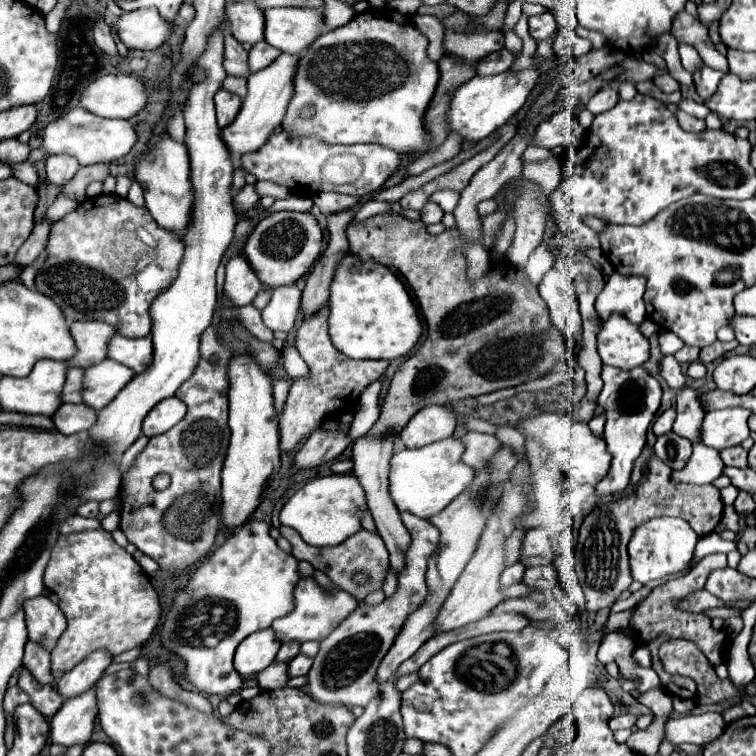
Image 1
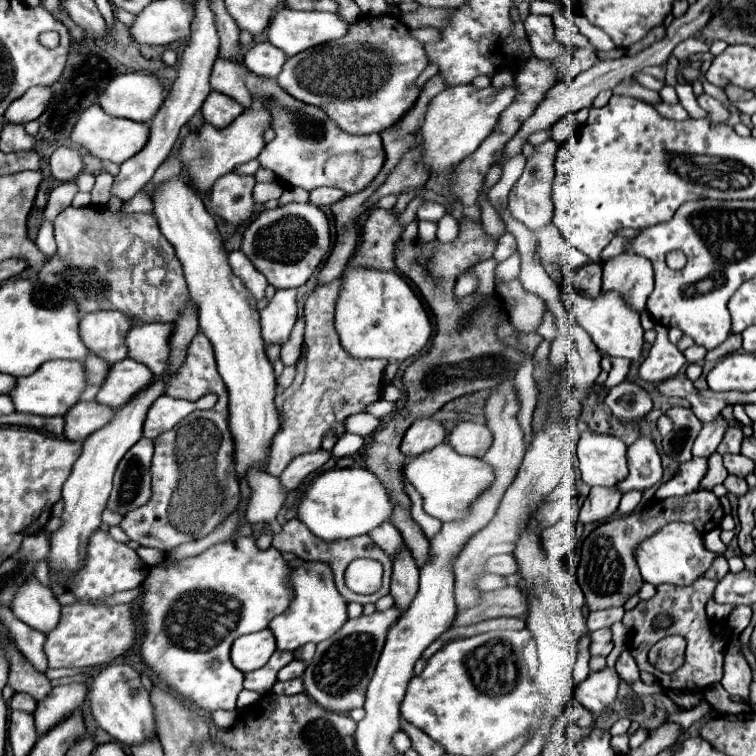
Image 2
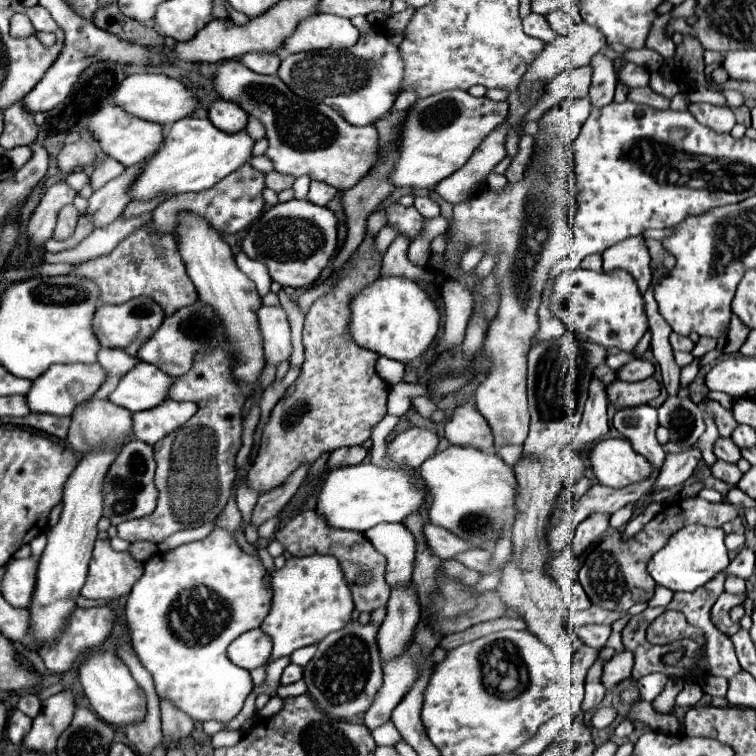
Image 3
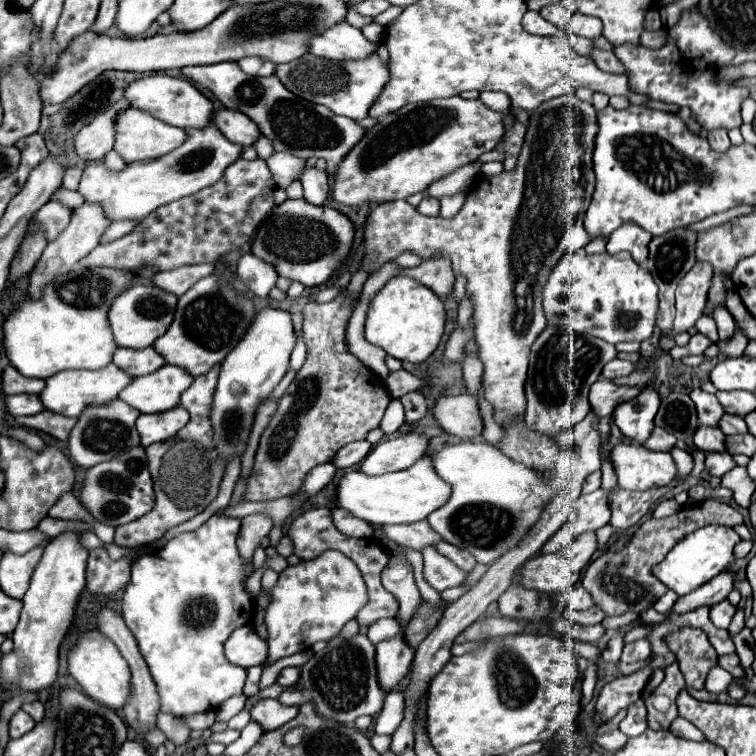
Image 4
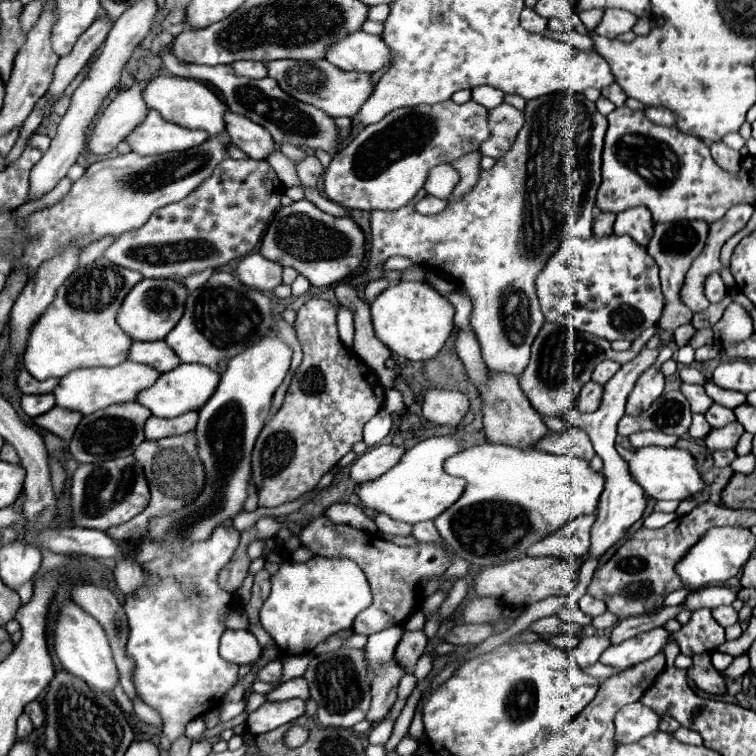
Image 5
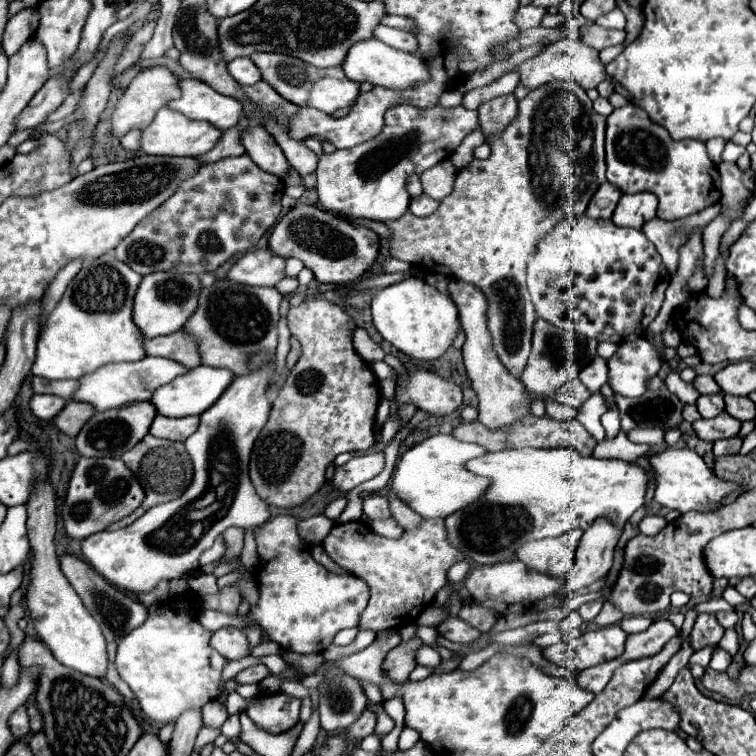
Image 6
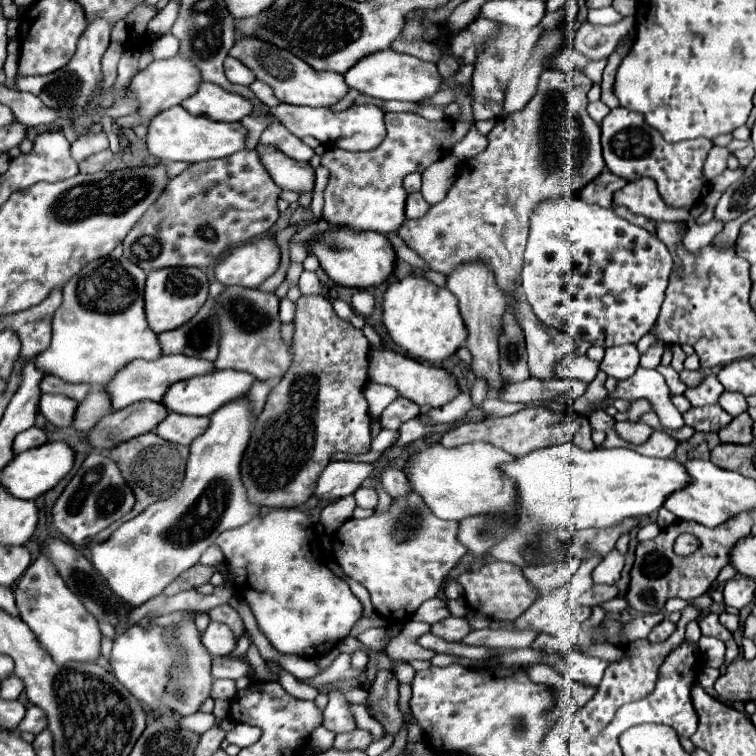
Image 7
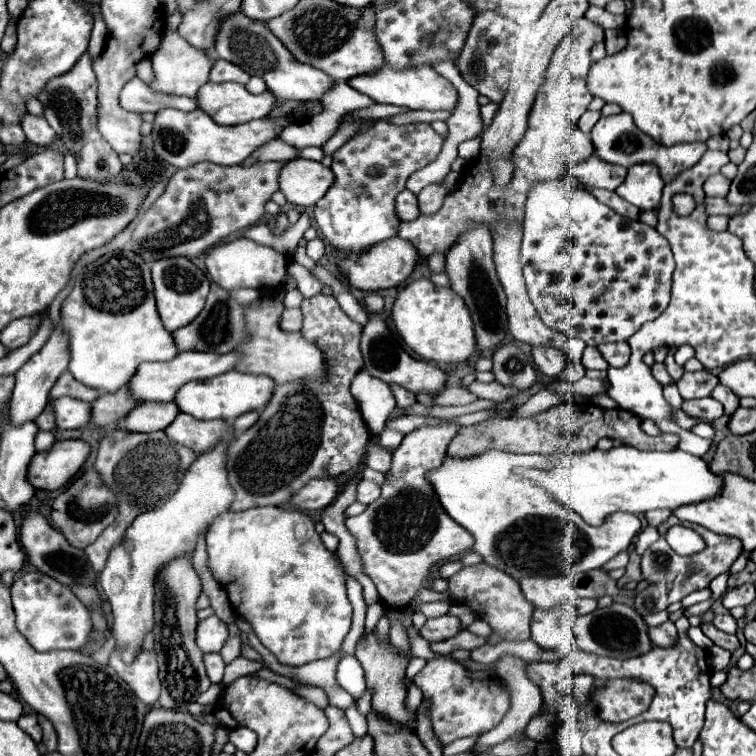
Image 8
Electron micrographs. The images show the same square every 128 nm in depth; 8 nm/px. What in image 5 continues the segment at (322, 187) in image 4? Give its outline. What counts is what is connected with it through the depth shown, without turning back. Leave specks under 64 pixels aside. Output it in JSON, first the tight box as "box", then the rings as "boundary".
{"box":[296,154,324,188],"boundary":[[[308,154],[304,160],[300,160],[300,162],[296,164],[296,170],[298,170],[300,180],[302,180],[306,186],[310,186],[310,188],[316,188],[316,186],[318,186],[318,178],[320,178],[320,174],[324,172],[320,160],[318,160],[314,154]]]}

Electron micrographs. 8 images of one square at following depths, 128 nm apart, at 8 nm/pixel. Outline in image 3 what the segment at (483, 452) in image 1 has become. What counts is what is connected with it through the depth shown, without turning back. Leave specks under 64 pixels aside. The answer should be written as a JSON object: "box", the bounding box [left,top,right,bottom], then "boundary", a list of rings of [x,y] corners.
{"box":[446,400,492,450],"boundary":[[[464,400],[452,414],[446,424],[446,438],[450,444],[458,446],[474,446],[480,450],[490,450],[492,446],[492,430],[484,416],[476,410],[472,400]]]}

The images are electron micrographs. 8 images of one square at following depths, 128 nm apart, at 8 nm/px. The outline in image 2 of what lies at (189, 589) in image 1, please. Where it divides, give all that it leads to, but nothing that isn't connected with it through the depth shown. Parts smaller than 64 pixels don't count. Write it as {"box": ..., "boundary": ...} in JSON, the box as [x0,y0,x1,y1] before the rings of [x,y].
{"box":[140,538,292,712],"boundary":[[[236,538],[230,544],[214,544],[198,556],[174,560],[168,566],[152,566],[142,584],[140,656],[144,664],[180,698],[190,700],[198,708],[208,712],[236,710],[238,694],[244,690],[244,674],[230,662],[230,646],[242,634],[268,628],[270,620],[284,612],[292,600],[292,592],[288,592],[288,572],[290,568],[282,554],[272,546],[268,550],[258,550],[254,538]]]}

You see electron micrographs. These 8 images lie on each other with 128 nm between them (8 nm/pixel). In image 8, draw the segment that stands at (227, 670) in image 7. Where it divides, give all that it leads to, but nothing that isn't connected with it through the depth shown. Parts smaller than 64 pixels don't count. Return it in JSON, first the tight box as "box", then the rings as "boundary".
{"box":[204,654,224,684],"boundary":[[[204,654],[204,666],[206,666],[206,672],[208,672],[208,678],[218,684],[222,682],[222,674],[224,674],[224,660],[218,656],[218,654]]]}

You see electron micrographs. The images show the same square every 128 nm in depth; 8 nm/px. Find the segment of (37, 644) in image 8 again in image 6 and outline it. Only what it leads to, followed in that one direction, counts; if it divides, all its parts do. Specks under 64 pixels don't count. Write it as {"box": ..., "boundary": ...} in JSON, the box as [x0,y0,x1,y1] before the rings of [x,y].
{"box":[24,480,108,678],"boundary":[[[44,480],[34,486],[26,506],[28,506],[28,538],[32,546],[32,570],[30,570],[24,600],[32,618],[32,626],[60,664],[68,668],[76,668],[78,672],[84,672],[88,676],[104,678],[106,664],[108,664],[106,640],[100,632],[100,626],[96,624],[96,620],[92,620],[92,614],[84,608],[82,600],[76,596],[74,588],[68,584],[58,564],[56,544],[54,544],[56,500],[54,500],[50,480]]]}

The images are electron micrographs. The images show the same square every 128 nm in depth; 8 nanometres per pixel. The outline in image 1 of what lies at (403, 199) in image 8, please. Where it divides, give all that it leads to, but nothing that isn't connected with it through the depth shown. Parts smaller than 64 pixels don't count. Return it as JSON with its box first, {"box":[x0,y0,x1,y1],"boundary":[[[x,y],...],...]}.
{"box":[422,202,444,224],"boundary":[[[434,202],[424,204],[424,208],[422,208],[422,222],[424,224],[438,224],[442,220],[442,216],[444,216],[444,212],[438,204],[434,204]]]}

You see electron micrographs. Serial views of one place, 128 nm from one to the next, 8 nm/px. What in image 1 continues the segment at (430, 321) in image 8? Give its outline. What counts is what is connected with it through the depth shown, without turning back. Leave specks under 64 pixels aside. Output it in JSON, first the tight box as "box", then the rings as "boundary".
{"box":[328,252,422,360],"boundary":[[[352,252],[336,268],[328,304],[332,344],[352,360],[394,360],[406,356],[422,336],[418,310],[398,276],[376,262],[362,262]]]}

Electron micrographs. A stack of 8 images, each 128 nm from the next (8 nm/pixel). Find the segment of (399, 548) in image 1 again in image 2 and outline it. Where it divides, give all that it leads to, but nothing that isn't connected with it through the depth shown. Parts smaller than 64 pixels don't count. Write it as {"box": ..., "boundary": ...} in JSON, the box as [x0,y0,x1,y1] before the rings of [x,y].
{"box":[390,552,418,614],"boundary":[[[404,552],[400,560],[394,560],[392,590],[390,590],[394,598],[394,606],[404,614],[412,604],[416,592],[418,592],[418,568],[412,554]]]}

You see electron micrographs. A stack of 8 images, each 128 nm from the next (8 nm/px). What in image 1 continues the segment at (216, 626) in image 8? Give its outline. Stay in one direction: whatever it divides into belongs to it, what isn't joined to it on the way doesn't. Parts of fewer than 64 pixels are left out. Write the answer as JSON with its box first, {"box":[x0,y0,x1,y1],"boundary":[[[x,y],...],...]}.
{"box":[234,628,280,676],"boundary":[[[272,628],[258,630],[250,636],[246,636],[234,654],[234,668],[246,676],[246,674],[258,674],[264,668],[268,668],[276,652],[280,650],[280,642],[276,640]]]}

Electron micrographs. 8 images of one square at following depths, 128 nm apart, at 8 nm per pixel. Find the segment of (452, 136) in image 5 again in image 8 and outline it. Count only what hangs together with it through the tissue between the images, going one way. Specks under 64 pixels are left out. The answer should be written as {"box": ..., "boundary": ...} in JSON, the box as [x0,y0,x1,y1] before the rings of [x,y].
{"box":[314,120,444,254],"boundary":[[[378,120],[372,128],[358,132],[342,148],[334,152],[332,172],[336,184],[314,206],[314,222],[320,236],[338,252],[362,254],[372,246],[396,236],[400,220],[396,220],[394,200],[404,190],[408,176],[430,164],[442,148],[444,138],[430,124],[392,126]]]}

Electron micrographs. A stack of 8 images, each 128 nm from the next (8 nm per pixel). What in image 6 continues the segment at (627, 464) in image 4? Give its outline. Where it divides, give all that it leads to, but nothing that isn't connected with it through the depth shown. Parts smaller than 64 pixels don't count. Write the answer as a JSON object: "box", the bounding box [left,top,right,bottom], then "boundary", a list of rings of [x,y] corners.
{"box":[650,448,742,514],"boundary":[[[666,448],[664,452],[652,456],[650,466],[656,474],[654,502],[658,502],[660,506],[666,506],[670,510],[678,510],[680,514],[690,512],[690,510],[714,512],[722,506],[722,500],[728,494],[742,490],[740,484],[718,478],[712,472],[712,468],[708,468],[706,462],[694,450],[688,450],[688,448]]]}

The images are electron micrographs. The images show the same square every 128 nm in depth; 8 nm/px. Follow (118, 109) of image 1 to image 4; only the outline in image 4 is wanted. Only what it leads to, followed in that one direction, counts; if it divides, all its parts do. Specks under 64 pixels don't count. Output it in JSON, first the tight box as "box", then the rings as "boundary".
{"box":[124,74,214,128],"boundary":[[[148,74],[132,82],[124,96],[132,102],[132,106],[144,108],[158,120],[164,120],[166,124],[172,124],[178,128],[206,128],[208,124],[212,124],[214,104],[184,78],[174,78],[168,74]]]}

